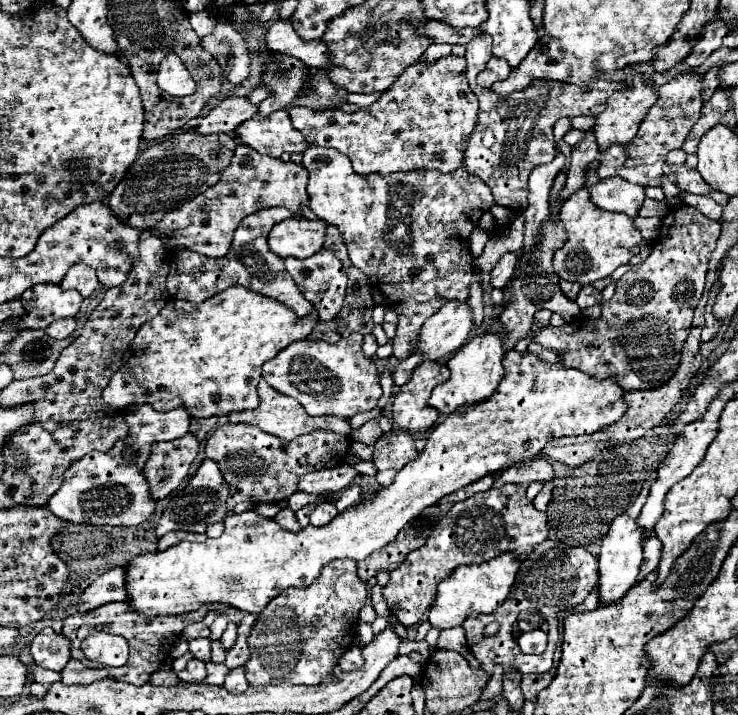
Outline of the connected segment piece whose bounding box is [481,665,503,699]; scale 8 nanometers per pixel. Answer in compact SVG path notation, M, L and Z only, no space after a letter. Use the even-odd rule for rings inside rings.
M499 665L499 667L493 671L493 675L491 675L491 679L489 679L489 683L487 683L481 699L493 699L493 697L497 697L501 691L503 691L503 669L501 669L501 665Z

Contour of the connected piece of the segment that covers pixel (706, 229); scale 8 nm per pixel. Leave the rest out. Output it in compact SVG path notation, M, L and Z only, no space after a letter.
M689 205L675 207L671 215L665 217L661 235L653 243L651 255L629 269L619 283L617 291L611 301L605 301L601 305L603 315L597 321L585 321L579 325L577 331L571 333L571 325L563 327L545 327L535 337L535 343L541 343L547 349L553 349L559 355L559 361L565 367L579 369L597 381L603 379L615 379L623 391L641 391L641 389L653 389L659 387L669 375L673 375L681 361L681 349L685 345L685 339L691 329L693 311L703 295L705 289L705 275L709 269L711 251L715 251L715 243L721 235L721 223L713 221L705 215L701 215L697 209Z

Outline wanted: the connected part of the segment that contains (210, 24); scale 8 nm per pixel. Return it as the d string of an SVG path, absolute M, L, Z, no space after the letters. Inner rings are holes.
M209 11L191 13L191 15L189 15L189 21L191 21L191 27L195 29L195 33L197 33L199 37L209 35L209 33L213 31L213 27L215 27L215 17L213 17L213 13L209 13Z

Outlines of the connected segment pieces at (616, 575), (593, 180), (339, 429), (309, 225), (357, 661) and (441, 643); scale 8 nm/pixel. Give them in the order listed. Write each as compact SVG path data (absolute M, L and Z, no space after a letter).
M655 473L651 475L651 481L645 483L645 489L635 499L635 503L621 517L617 517L613 521L613 525L609 527L609 533L605 535L605 539L601 543L601 553L599 553L599 603L603 603L603 605L617 603L635 585L639 565L643 561L643 531L637 525L637 517L639 517L641 507L645 505L647 491L653 483L653 477L655 477Z
M597 161L591 163L585 173L585 187L591 193L591 201L599 209L625 213L631 219L635 219L637 209L645 199L645 189L641 189L641 185L621 181L621 177L599 179L595 173L595 167L597 167Z
M265 381L259 383L259 407L249 411L249 413L231 413L227 419L229 423L245 423L245 425L255 425L259 427L261 431L265 433L271 433L279 439L285 439L285 441L291 441L299 435L307 435L311 431L317 431L317 429L329 429L329 431L335 431L335 433L345 433L349 435L351 433L351 425L347 419L339 419L339 417L311 417L305 413L305 409L293 399L293 397L287 397L287 395L281 395L277 393L275 389L271 389Z
M289 217L281 223L277 223L271 233L269 233L269 247L273 253L279 253L279 257L297 257L297 259L307 259L309 255L317 253L323 247L325 241L325 229L327 223L323 219L309 221L305 217Z
M357 645L349 647L347 653L339 659L339 667L341 669L357 669L363 665L363 657L361 657L361 649Z
M455 627L455 629L447 631L447 633L441 633L441 637L437 641L437 649L451 649L451 651L457 651L457 653L465 651L467 645L465 645L463 635L465 635L463 627Z

